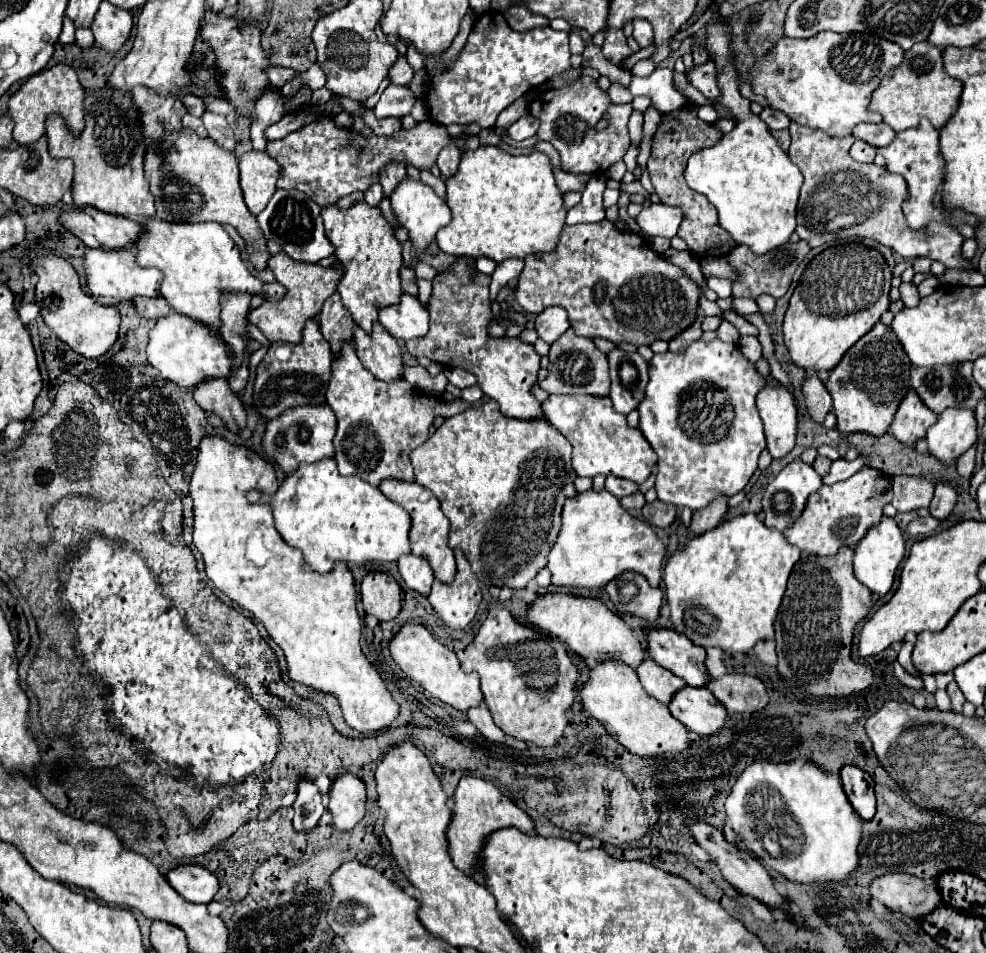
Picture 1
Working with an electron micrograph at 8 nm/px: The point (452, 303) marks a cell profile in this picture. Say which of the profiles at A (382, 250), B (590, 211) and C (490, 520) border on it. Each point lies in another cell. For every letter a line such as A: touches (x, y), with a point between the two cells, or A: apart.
A: apart
B: apart
C: touches (512, 416)

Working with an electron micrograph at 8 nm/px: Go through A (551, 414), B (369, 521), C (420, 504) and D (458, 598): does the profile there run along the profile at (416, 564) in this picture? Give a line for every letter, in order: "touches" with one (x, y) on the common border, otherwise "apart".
A: apart
B: touches (403, 554)
C: touches (427, 562)
D: touches (430, 586)

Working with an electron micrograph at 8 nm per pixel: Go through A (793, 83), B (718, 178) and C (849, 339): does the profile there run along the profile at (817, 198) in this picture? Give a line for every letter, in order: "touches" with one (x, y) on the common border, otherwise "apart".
A: touches (821, 130)
B: touches (800, 188)
C: touches (846, 244)

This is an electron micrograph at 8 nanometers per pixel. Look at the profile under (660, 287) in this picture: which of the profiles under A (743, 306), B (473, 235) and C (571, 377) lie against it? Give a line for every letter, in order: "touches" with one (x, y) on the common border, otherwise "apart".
A: apart
B: touches (548, 250)
C: touches (580, 334)

